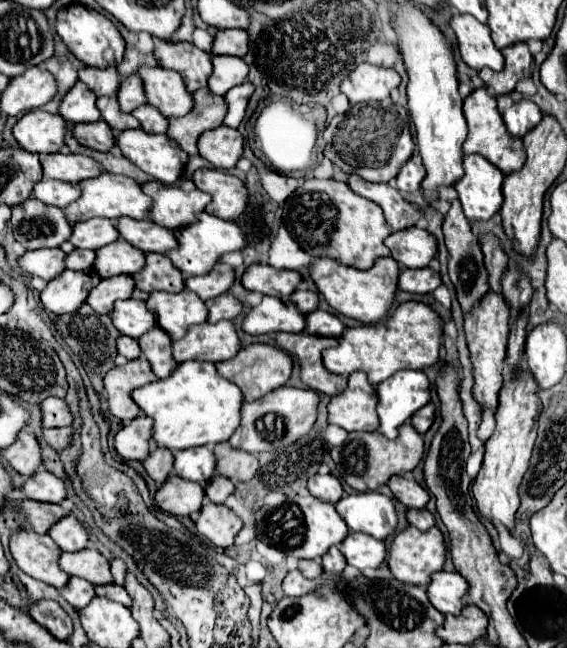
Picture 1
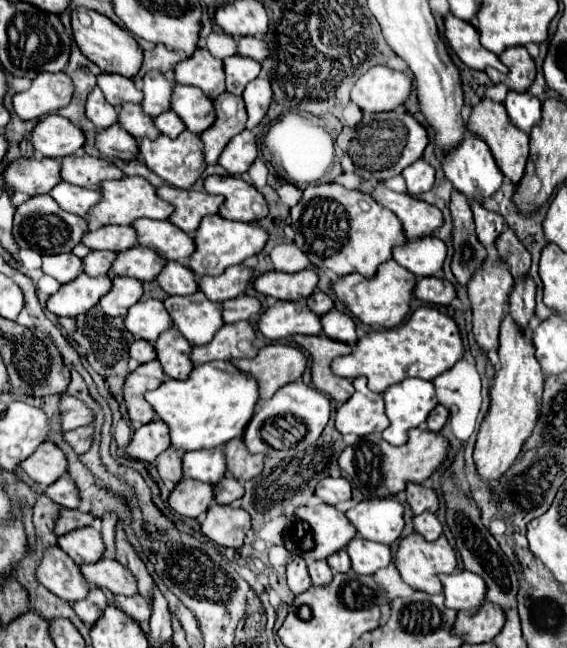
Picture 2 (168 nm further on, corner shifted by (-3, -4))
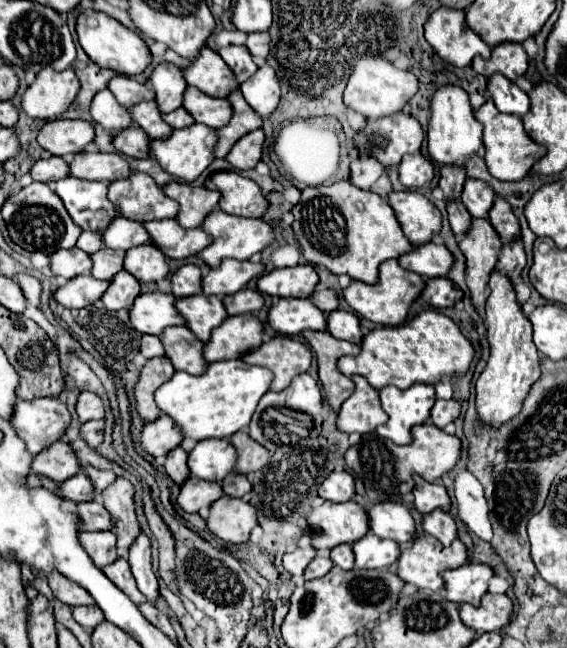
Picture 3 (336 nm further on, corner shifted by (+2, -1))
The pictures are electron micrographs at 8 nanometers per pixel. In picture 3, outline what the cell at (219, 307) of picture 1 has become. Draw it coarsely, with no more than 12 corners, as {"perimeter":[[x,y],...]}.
{"perimeter":[[243,288],[223,298],[229,316],[261,310],[263,296]]}

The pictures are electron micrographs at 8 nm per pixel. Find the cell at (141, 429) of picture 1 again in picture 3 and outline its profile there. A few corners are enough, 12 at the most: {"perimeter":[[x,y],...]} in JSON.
{"perimeter":[[161,414],[143,424],[139,444],[149,456],[179,446],[179,428]]}

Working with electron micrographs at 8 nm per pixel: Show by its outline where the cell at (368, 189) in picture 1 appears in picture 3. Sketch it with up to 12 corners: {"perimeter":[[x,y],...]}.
{"perimeter":[[419,192],[387,196],[413,246],[441,230],[441,212]]}

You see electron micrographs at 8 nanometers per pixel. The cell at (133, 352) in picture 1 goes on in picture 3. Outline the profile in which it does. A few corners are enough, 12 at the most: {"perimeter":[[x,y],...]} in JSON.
{"perimeter":[[145,334],[141,338],[141,354],[155,358],[165,354],[157,336]]}

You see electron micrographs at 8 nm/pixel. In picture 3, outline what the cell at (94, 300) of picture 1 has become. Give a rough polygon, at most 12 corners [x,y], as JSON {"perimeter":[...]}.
{"perimeter":[[121,270],[103,294],[107,310],[131,308],[139,282]]}

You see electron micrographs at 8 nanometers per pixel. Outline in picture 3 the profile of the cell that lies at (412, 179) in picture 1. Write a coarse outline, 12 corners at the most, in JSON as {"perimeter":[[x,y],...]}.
{"perimeter":[[407,154],[399,164],[405,188],[433,180],[433,164],[423,154]]}

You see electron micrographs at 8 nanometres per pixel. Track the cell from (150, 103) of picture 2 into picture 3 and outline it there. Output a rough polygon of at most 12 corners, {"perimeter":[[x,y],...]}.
{"perimeter":[[163,62],[149,82],[161,114],[181,106],[181,68]]}

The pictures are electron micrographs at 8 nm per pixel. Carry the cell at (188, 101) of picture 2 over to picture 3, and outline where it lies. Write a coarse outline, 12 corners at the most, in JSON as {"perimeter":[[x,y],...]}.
{"perimeter":[[187,86],[183,108],[209,128],[231,118],[225,98]]}

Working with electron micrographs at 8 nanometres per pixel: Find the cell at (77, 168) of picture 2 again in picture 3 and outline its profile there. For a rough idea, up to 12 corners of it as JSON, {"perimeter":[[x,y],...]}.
{"perimeter":[[79,152],[69,172],[81,180],[113,182],[131,174],[119,154]]}

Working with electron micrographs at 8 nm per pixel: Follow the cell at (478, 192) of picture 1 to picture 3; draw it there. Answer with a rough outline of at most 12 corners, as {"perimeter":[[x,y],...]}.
{"perimeter":[[443,86],[431,100],[429,154],[467,166],[483,154],[483,124],[467,92]]}

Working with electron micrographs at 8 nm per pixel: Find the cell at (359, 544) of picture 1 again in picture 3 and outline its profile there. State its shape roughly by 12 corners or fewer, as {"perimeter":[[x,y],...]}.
{"perimeter":[[367,532],[353,544],[357,568],[387,568],[399,546]]}

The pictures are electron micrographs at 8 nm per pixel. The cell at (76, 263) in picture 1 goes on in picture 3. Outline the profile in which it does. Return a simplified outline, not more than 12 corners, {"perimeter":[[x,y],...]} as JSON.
{"perimeter":[[123,250],[91,254],[93,278],[111,280],[123,270]]}

